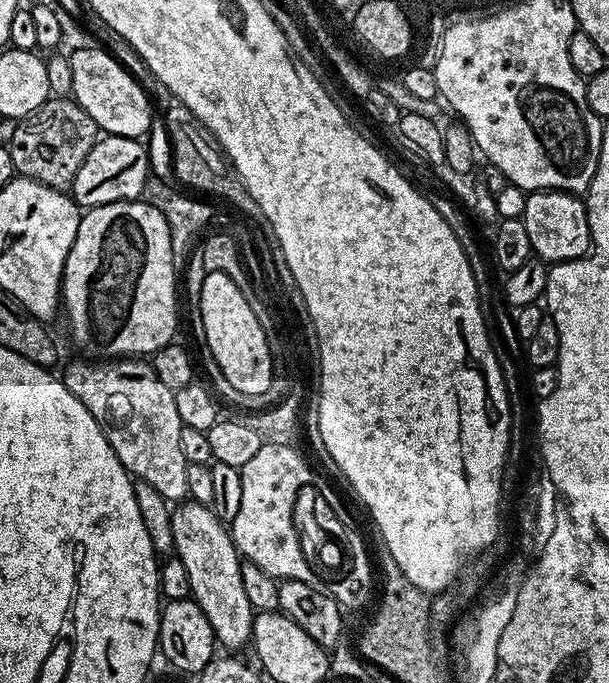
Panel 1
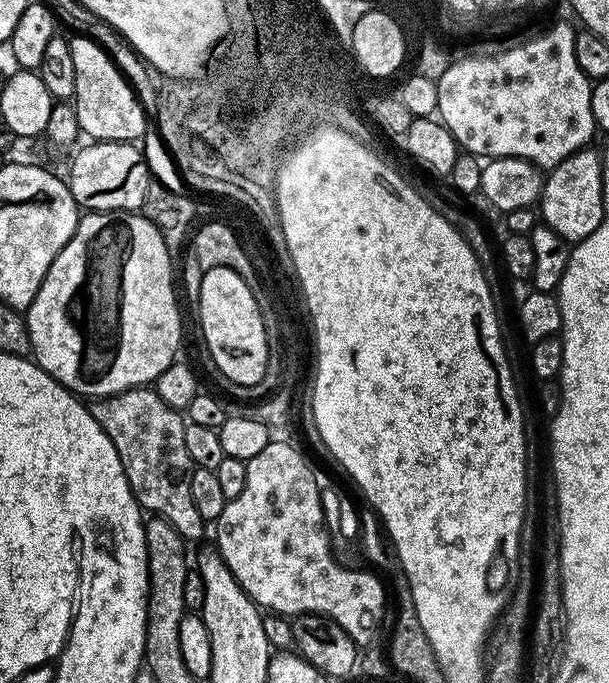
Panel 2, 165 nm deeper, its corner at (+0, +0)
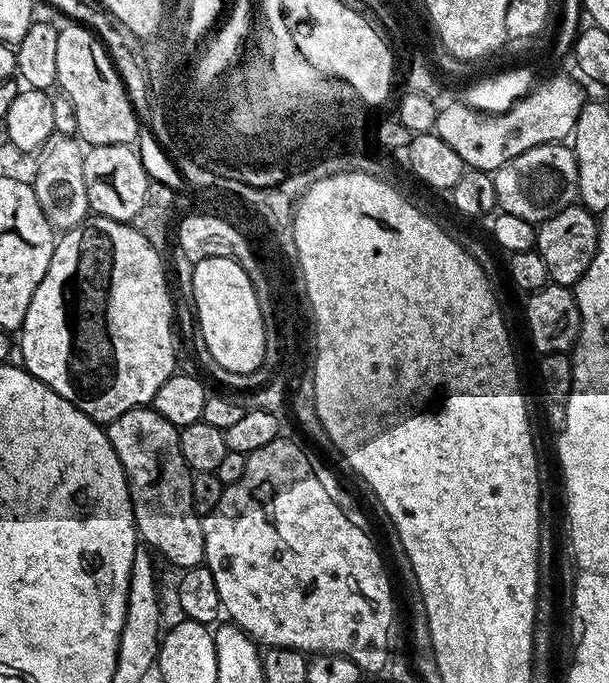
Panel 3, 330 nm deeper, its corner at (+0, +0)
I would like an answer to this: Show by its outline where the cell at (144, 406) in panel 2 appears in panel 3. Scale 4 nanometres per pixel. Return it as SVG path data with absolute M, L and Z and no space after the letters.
M145 406L126 410L126 414L106 425L106 431L128 479L139 539L157 557L165 556L169 565L201 567L204 564L204 525L190 498L194 473L186 466L186 458L182 458L180 429L166 422L155 408Z

